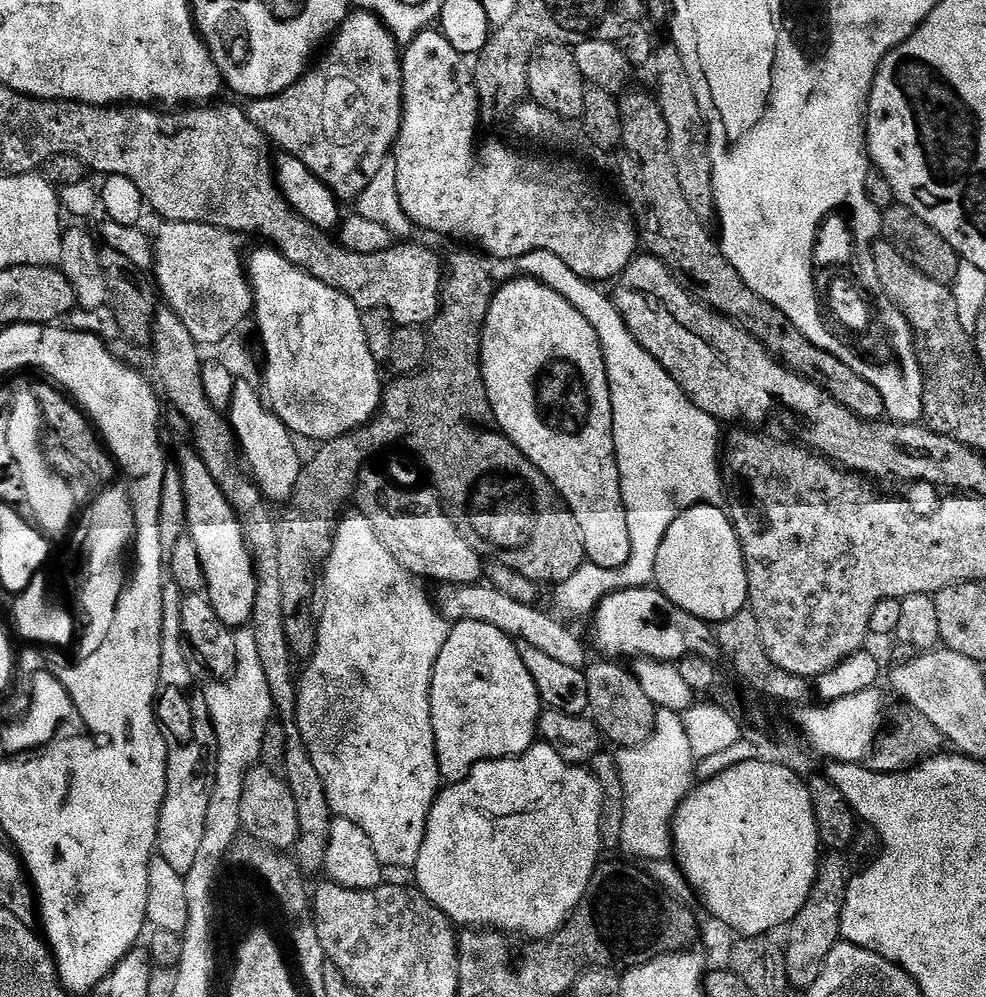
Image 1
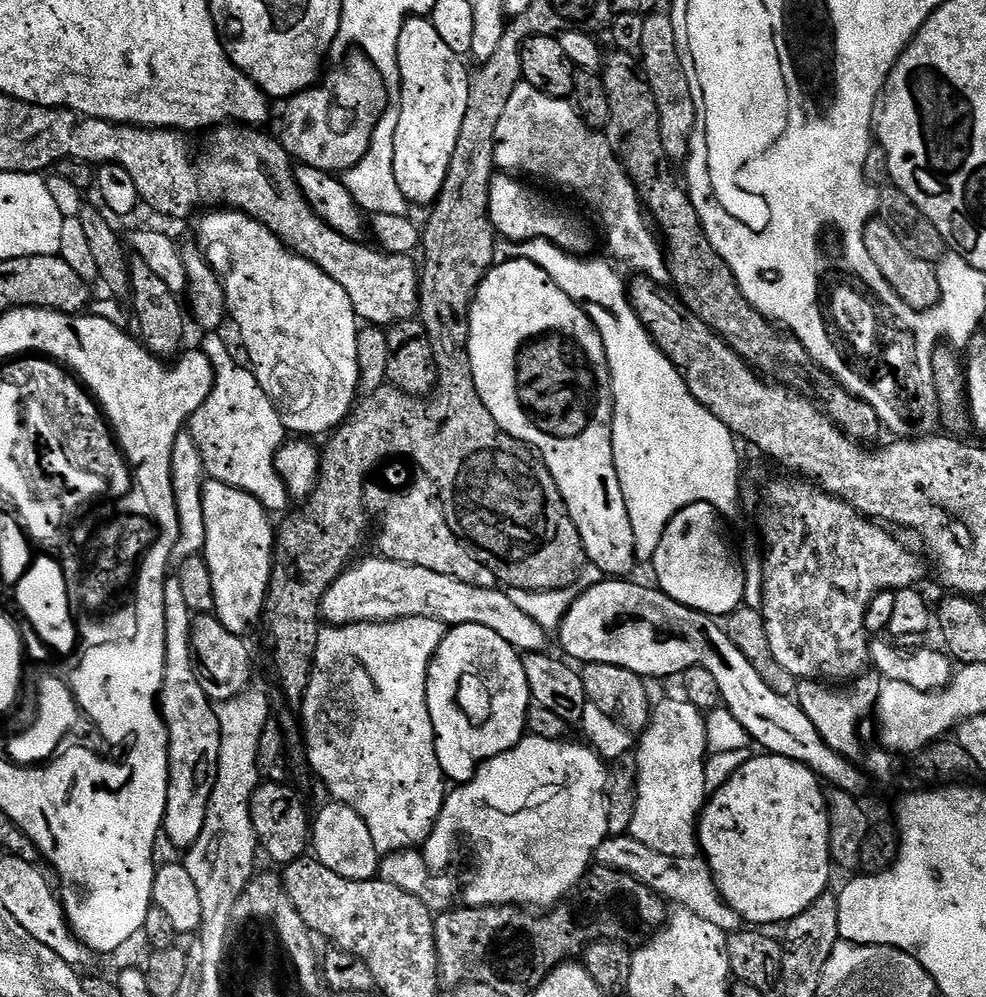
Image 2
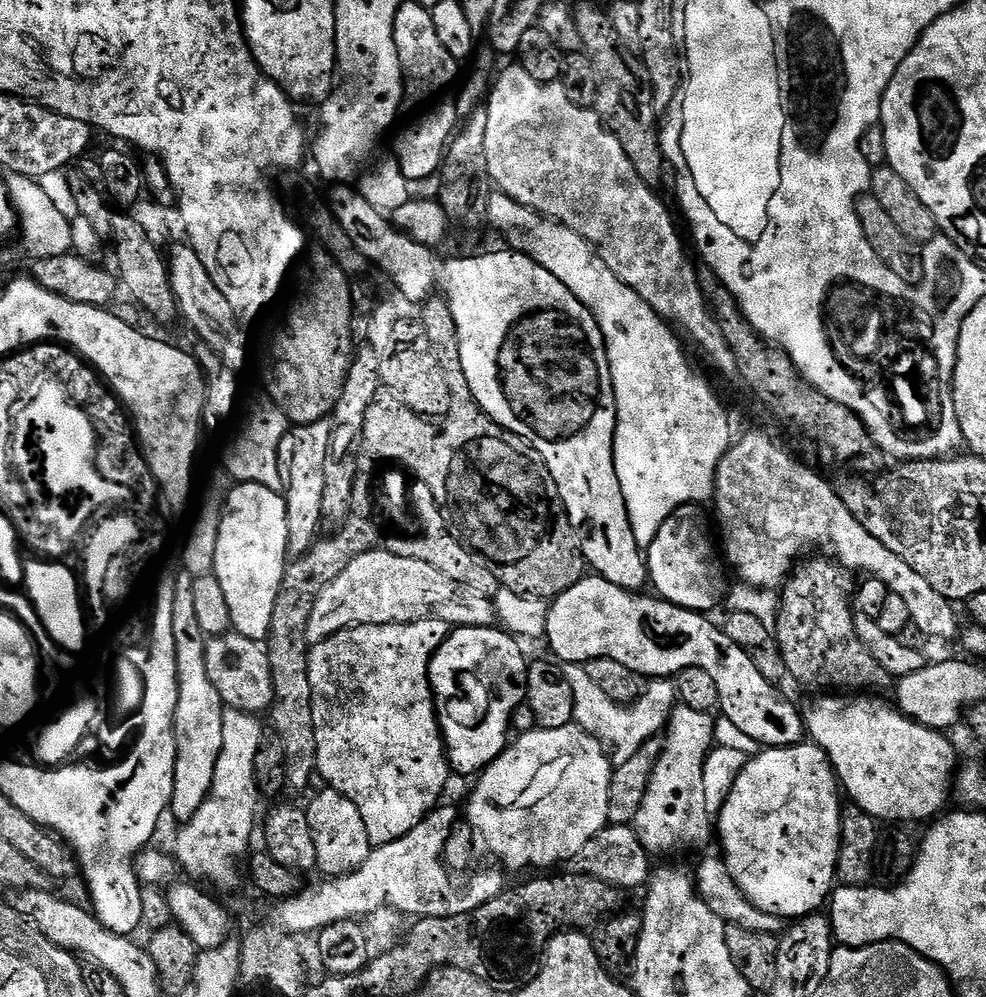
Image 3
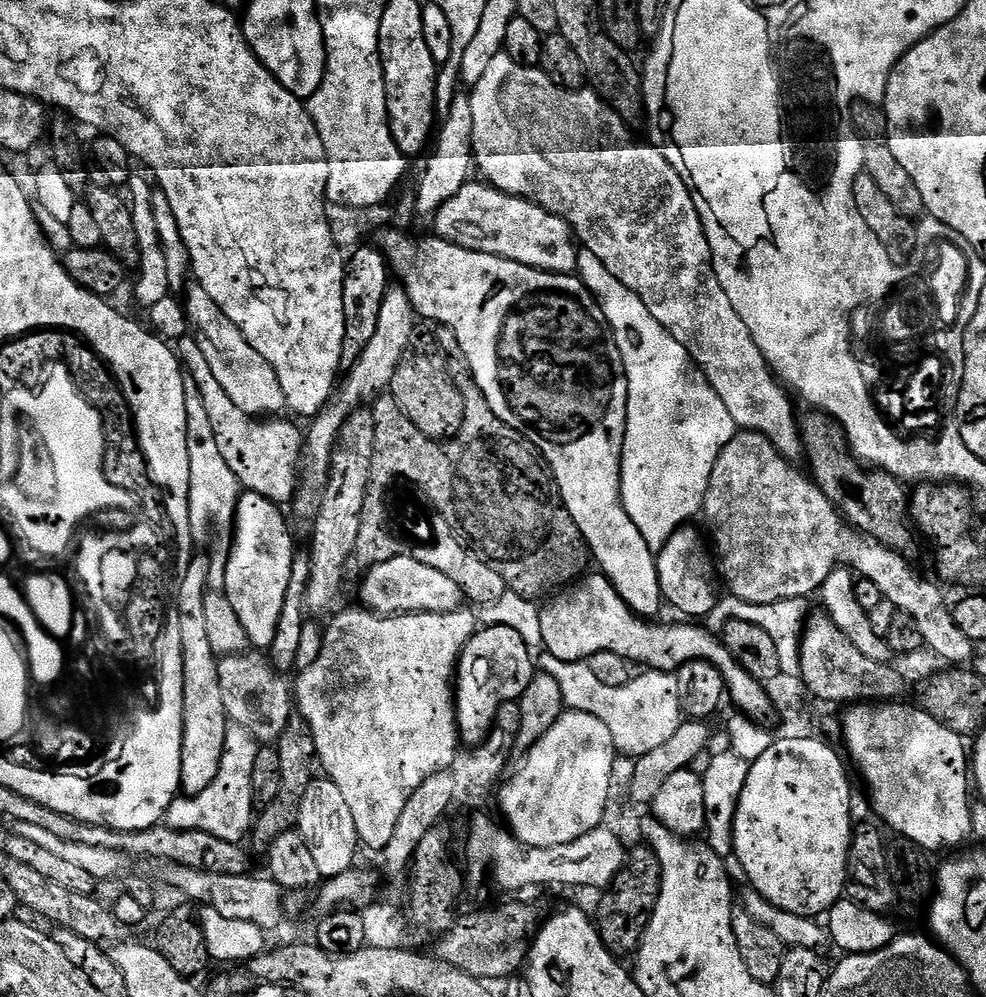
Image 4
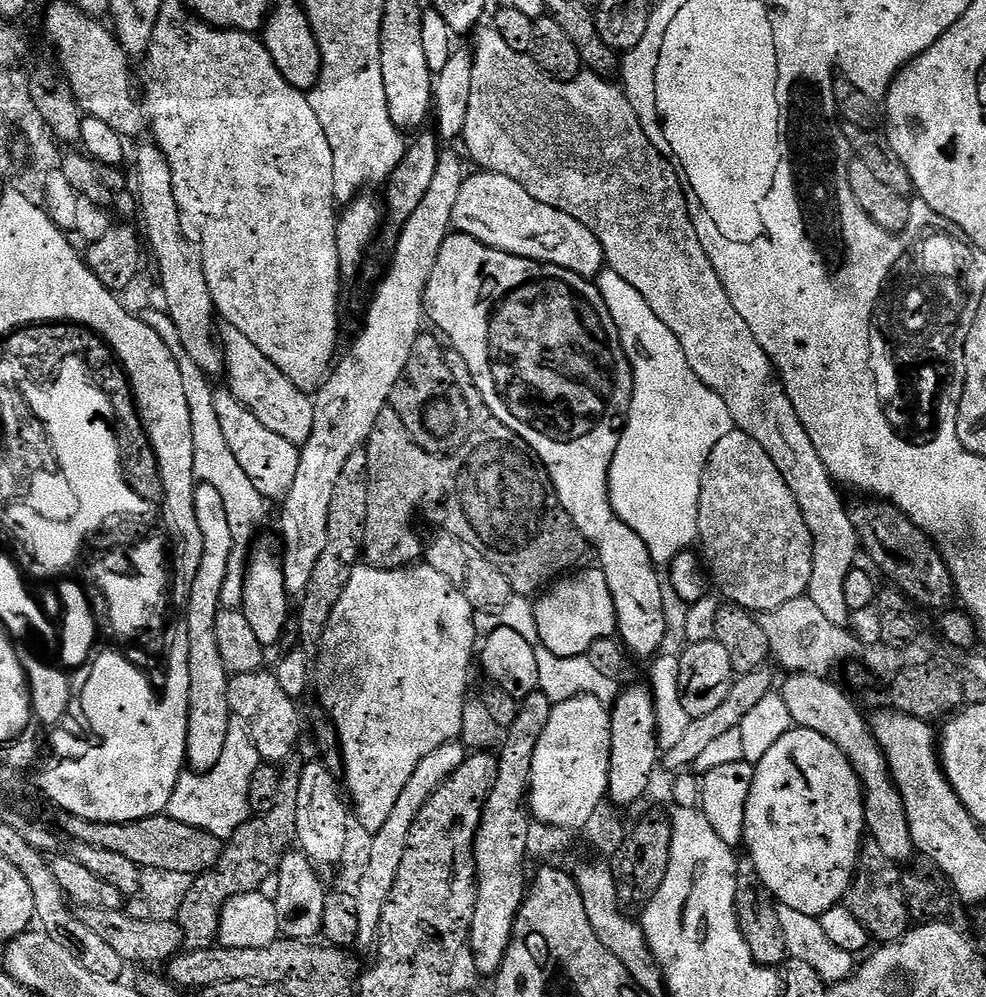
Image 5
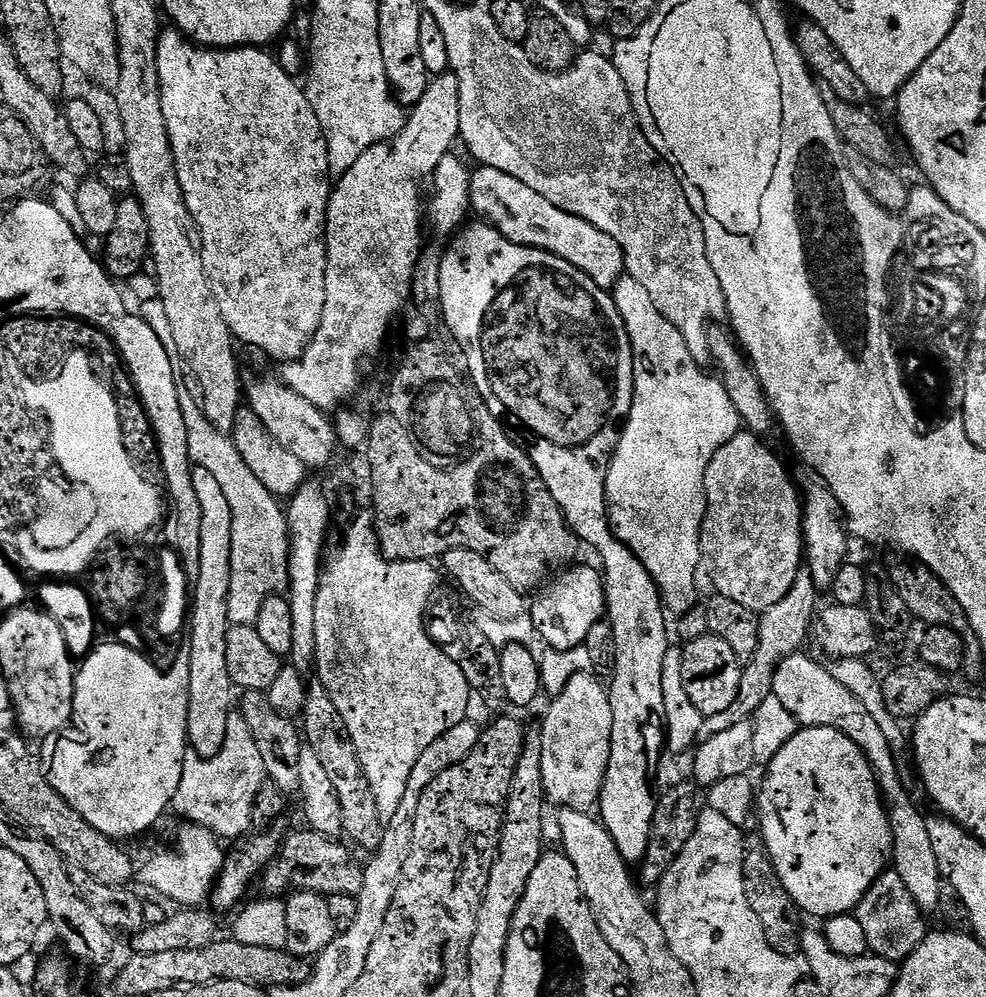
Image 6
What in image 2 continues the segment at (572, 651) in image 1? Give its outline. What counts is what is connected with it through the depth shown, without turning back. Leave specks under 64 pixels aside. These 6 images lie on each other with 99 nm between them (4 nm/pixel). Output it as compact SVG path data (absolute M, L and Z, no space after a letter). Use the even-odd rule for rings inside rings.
M383 558L375 559L364 560L361 564L359 562L353 563L332 583L330 590L326 590L324 600L320 604L320 614L329 625L385 624L391 620L401 620L402 618L434 618L446 626L457 624L486 626L486 630L494 630L494 634L498 634L498 638L506 638L506 642L510 642L510 646L521 654L543 652L549 647L547 645L548 638L550 638L549 633L534 622L533 618L514 606L507 591L501 590L499 587L479 588L478 586L470 586L466 582L446 578L446 574L434 574L434 570L426 570L422 566L410 566Z

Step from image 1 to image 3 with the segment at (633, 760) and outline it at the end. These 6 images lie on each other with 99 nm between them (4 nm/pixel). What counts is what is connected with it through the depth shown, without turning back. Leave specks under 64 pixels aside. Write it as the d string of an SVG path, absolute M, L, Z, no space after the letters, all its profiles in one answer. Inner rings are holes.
M677 703L668 720L664 752L656 763L646 798L634 821L634 831L650 854L668 856L671 852L696 852L714 840L714 818L706 810L702 791L702 770L714 747L716 720L713 713L690 710Z

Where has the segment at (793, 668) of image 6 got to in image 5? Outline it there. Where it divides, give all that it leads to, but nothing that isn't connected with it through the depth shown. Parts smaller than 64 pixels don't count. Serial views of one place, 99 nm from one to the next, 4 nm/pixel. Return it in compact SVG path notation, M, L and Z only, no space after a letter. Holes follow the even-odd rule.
M806 673L792 674L787 679L789 680L782 687L782 695L786 710L790 710L793 725L814 730L814 734L822 734L822 738L830 738L830 742L834 742L834 746L838 746L838 750L846 754L854 774L860 780L860 789L864 791L864 823L867 835L878 842L886 858L898 865L905 865L916 854L910 822L902 794L892 777L888 758L872 733L869 717L863 716L859 706L838 685L831 684L831 679Z

